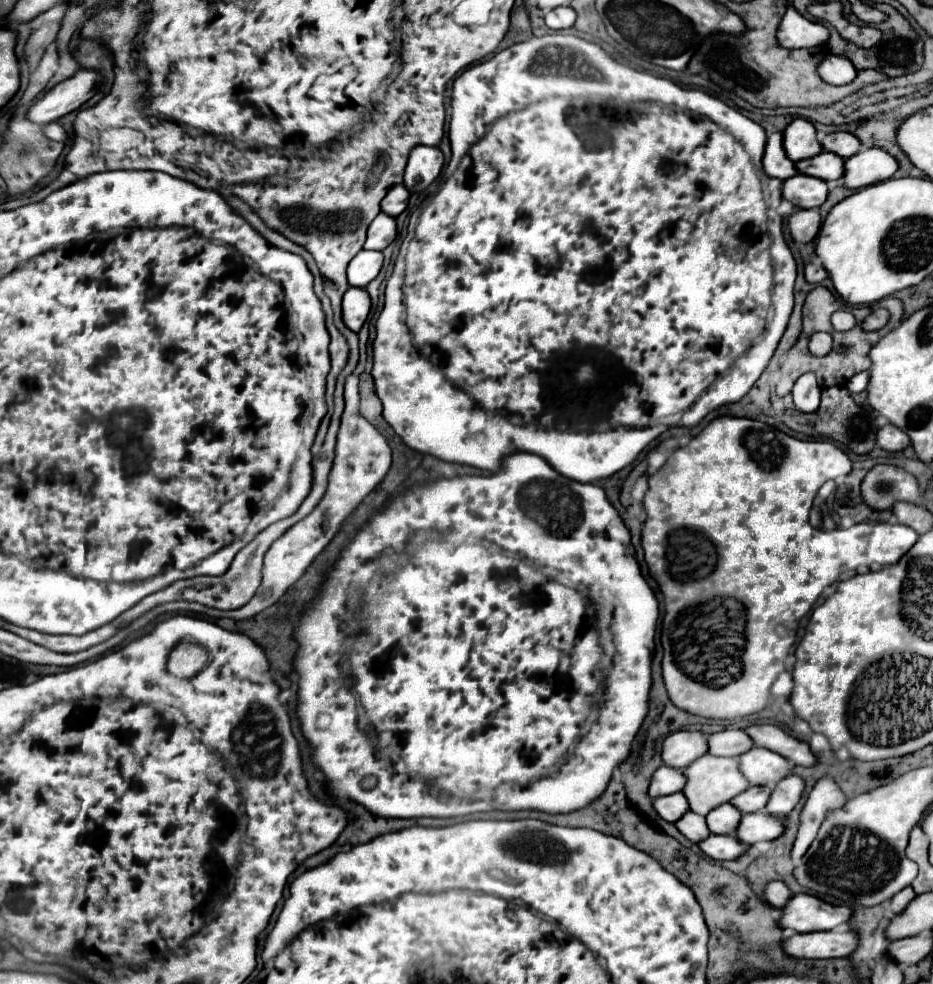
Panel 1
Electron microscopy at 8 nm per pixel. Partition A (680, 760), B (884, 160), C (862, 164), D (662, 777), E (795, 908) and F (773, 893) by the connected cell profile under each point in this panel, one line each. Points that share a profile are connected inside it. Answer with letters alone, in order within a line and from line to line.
A
B C
D
E
F

